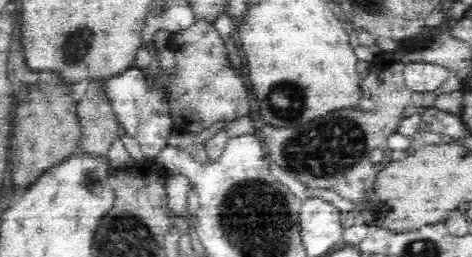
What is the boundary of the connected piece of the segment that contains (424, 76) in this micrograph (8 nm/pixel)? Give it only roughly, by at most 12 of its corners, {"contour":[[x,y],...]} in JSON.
{"contour":[[410,63],[403,78],[412,92],[433,92],[449,70],[430,63]]}

